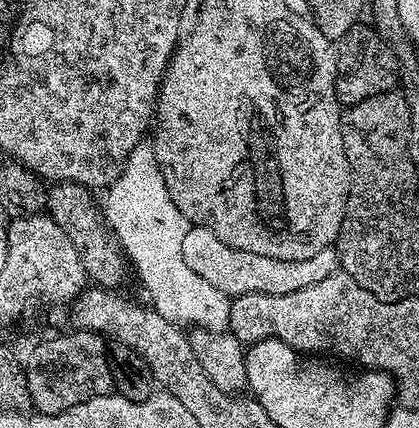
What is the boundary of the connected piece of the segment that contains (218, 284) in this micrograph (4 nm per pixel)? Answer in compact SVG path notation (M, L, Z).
M195 226L190 228L186 238L183 239L182 256L195 274L210 282L210 286L222 290L230 298L251 292L290 294L306 286L314 286L314 282L322 282L322 278L330 278L330 274L334 274L340 268L340 258L336 254L335 247L318 250L314 258L301 260L266 258L266 254L250 254L246 250L226 246L226 242L218 238L218 234Z

